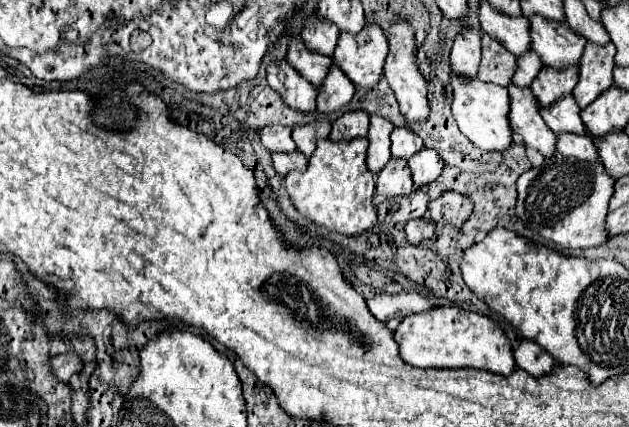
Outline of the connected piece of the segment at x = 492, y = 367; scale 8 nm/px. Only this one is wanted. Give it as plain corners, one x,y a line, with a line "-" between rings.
435,307
425,313
407,315
395,331
399,355
413,367
479,367
493,373
515,371
515,359
503,329
485,315
457,307

